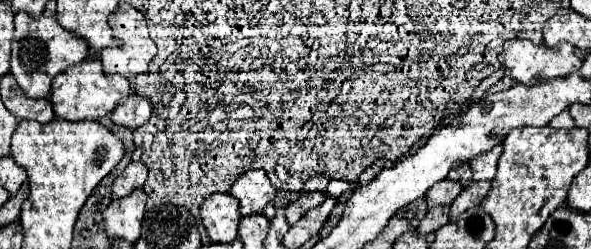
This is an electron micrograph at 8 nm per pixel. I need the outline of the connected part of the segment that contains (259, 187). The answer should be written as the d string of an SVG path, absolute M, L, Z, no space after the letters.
M252 169L234 181L230 195L240 201L240 213L246 217L264 213L264 209L272 203L276 195L276 187L270 183L262 169Z

